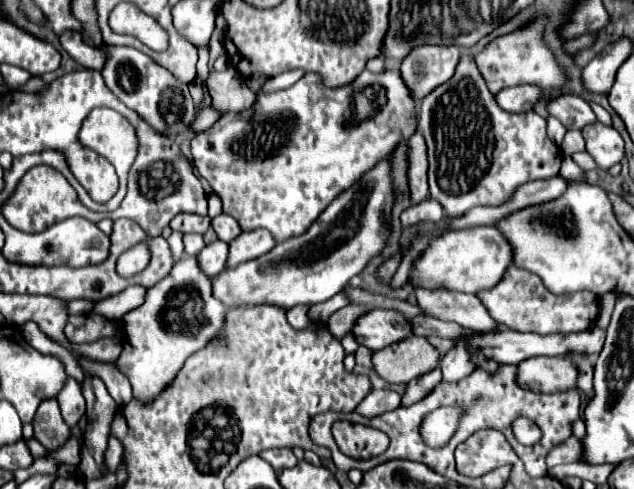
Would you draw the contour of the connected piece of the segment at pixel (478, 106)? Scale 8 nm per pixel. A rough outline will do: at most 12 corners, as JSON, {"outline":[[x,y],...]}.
{"outline":[[463,52],[421,100],[449,218],[559,174],[533,110],[501,112]]}

